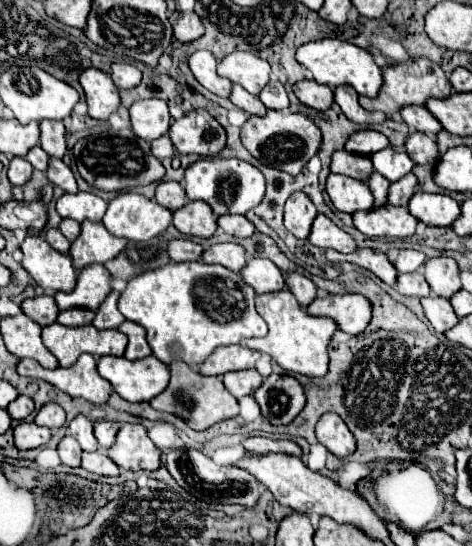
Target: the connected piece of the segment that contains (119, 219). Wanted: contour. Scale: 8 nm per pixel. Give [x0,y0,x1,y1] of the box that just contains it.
[104,192,172,242]

